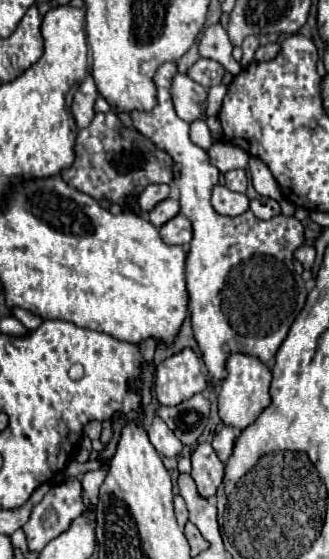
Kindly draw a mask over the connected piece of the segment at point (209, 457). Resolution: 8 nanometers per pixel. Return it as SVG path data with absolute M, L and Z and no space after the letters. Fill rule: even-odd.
M210 442L198 444L198 448L192 452L192 478L196 480L202 496L214 498L216 488L224 478L224 464L218 460Z

